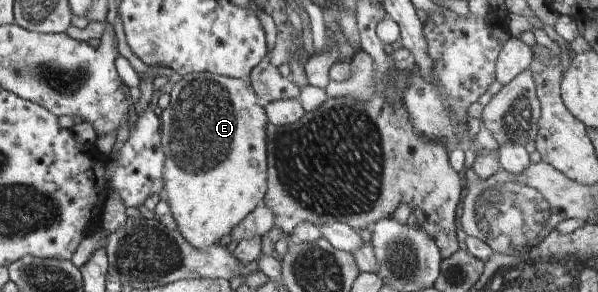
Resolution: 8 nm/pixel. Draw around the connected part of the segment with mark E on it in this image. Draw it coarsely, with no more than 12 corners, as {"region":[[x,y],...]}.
{"region":[[176,77],[163,190],[206,250],[267,191],[249,80]]}

